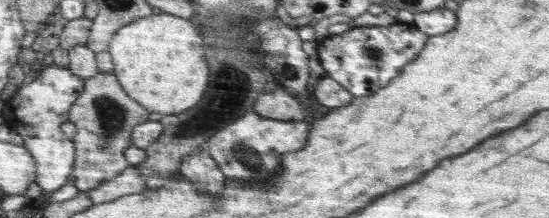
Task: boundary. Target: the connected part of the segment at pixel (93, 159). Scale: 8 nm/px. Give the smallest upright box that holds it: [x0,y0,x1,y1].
[68,71,150,192]

